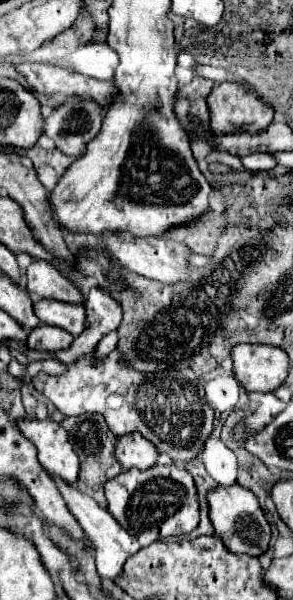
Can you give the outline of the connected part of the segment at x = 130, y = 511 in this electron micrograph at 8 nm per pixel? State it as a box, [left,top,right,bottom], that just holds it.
[105,465,199,539]

